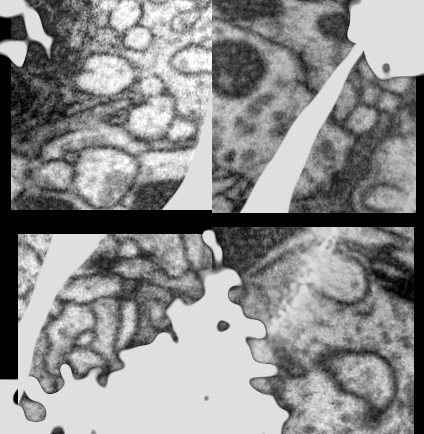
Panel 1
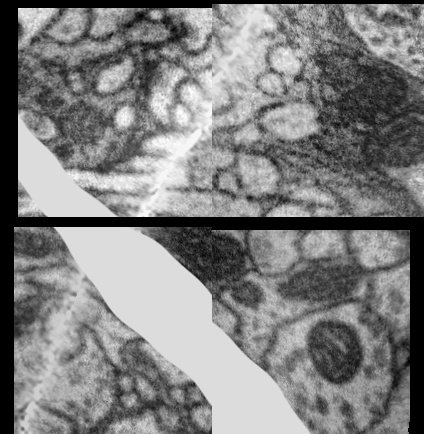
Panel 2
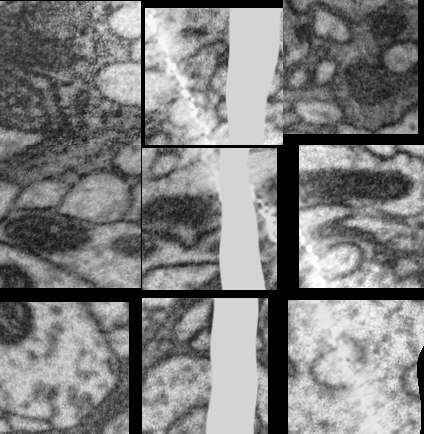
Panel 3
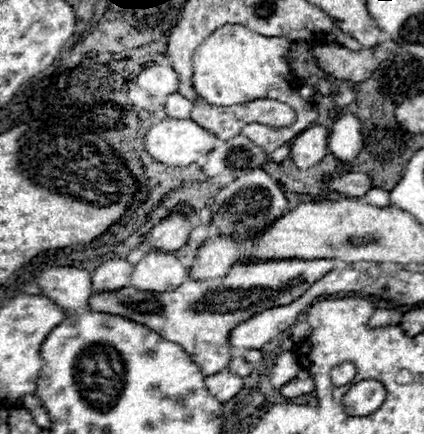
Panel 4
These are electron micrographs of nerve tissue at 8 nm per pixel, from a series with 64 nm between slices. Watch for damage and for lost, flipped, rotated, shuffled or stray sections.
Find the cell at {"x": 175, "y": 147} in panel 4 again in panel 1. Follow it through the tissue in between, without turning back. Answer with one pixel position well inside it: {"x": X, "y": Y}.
{"x": 108, "y": 75}

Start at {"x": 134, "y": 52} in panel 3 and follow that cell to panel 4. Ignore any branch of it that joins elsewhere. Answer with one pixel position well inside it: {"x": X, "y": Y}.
{"x": 177, "y": 106}

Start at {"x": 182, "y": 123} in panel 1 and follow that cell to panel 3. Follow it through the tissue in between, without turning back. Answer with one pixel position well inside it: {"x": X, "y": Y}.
{"x": 167, "y": 163}

